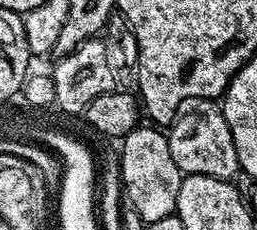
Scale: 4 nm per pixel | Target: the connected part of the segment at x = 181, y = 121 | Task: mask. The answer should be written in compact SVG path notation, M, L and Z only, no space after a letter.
M189 99L182 103L168 128L168 149L172 149L172 161L182 170L183 176L203 175L227 181L239 174L238 154L232 141L232 129L224 121L222 108L213 99Z

